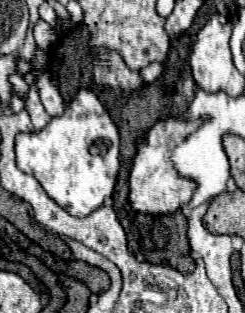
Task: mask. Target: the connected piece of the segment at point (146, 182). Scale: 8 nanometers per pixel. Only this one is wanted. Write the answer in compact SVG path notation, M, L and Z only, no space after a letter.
M160 120L156 122L148 134L146 140L140 140L138 152L134 156L132 172L130 172L130 204L132 210L142 214L174 214L182 206L186 206L196 190L196 182L188 180L186 176L180 176L180 172L174 168L174 162L170 160L172 150L182 144L196 128L200 128L204 120Z

